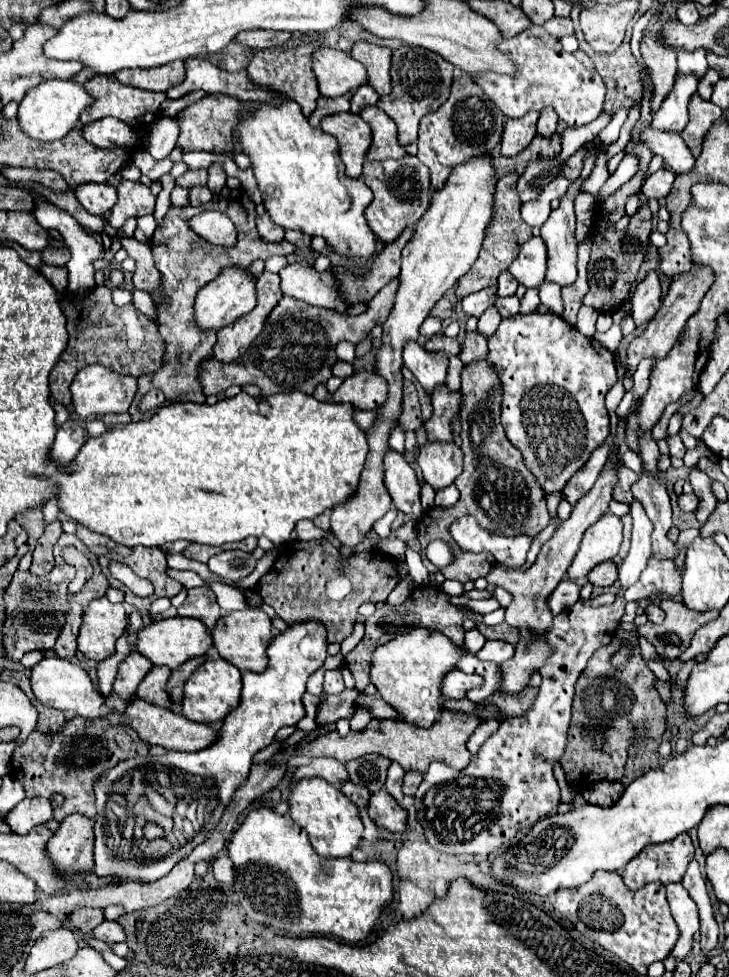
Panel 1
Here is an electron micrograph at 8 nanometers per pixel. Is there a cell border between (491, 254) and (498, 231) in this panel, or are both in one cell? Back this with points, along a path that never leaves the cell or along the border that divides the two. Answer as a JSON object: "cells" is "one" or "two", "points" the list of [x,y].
{"cells":"one","points":[[490,240]]}

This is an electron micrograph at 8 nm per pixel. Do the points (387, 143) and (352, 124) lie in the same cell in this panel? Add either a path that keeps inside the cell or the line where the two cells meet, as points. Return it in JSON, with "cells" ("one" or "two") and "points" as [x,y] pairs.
{"cells":"two","points":[[358,113],[368,123],[369,128],[371,128],[372,144],[366,153],[366,160]]}

